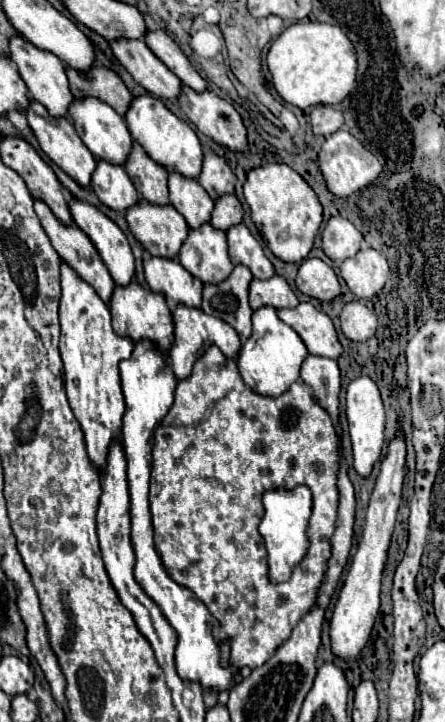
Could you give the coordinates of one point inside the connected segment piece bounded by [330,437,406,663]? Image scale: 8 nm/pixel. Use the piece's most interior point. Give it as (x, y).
(359, 600)

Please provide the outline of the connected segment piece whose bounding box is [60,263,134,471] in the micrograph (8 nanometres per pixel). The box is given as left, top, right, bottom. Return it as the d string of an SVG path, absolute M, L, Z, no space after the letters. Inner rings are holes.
M62 263L60 325L60 357L64 363L64 387L68 403L82 427L88 457L94 469L102 471L106 467L110 445L120 439L122 417L126 411L118 363L122 359L130 359L134 343L114 333L108 305L104 305L96 291L66 263Z

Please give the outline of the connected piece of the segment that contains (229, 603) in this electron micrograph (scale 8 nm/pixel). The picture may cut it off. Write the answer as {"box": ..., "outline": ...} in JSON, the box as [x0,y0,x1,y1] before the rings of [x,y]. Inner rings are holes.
{"box":[150,345,338,669],"outline":[[[212,345],[210,349],[206,349],[206,353],[194,363],[192,375],[186,381],[180,381],[176,385],[176,393],[174,393],[174,405],[168,411],[168,415],[162,419],[160,427],[154,433],[154,449],[152,449],[152,479],[150,479],[150,509],[152,509],[152,525],[154,525],[154,541],[156,541],[156,549],[160,551],[162,563],[166,561],[166,571],[170,573],[170,577],[188,587],[190,591],[196,593],[196,597],[208,607],[208,611],[220,621],[220,629],[216,629],[216,637],[218,639],[232,639],[232,647],[230,647],[230,661],[236,667],[244,667],[248,665],[250,669],[256,669],[260,665],[264,665],[276,651],[276,647],[290,637],[292,629],[296,627],[296,623],[300,621],[300,617],[316,603],[316,593],[320,589],[322,583],[322,575],[326,571],[326,561],[330,557],[330,537],[334,533],[334,521],[336,521],[336,505],[338,505],[338,489],[336,489],[336,471],[338,471],[338,437],[334,431],[334,425],[330,421],[330,415],[312,399],[312,391],[310,387],[306,387],[302,381],[294,383],[286,393],[282,393],[280,397],[262,397],[256,395],[240,377],[238,367],[234,363],[234,359],[228,359],[222,355],[222,351]],[[294,485],[308,485],[314,497],[314,507],[312,507],[312,517],[310,517],[310,527],[308,527],[308,537],[310,537],[310,551],[304,557],[304,561],[294,569],[290,581],[280,583],[280,585],[272,585],[268,581],[268,567],[266,567],[266,547],[264,547],[264,539],[258,533],[258,523],[264,515],[264,507],[262,507],[262,493],[268,489],[276,489],[276,487],[294,487]]]}

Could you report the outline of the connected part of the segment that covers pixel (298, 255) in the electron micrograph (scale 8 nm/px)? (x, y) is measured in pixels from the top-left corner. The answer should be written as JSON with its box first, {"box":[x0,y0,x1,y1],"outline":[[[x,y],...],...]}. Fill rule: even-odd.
{"box":[244,163,322,261],"outline":[[[268,163],[248,173],[244,197],[250,205],[250,217],[268,249],[282,261],[304,261],[322,225],[322,205],[312,187],[292,167],[284,163]]]}

